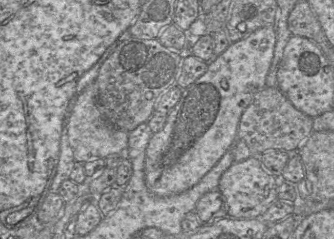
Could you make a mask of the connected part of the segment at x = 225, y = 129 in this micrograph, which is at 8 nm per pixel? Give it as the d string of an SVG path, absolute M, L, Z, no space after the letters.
M274 26L256 30L247 37L231 43L226 51L216 56L206 73L197 81L183 89L177 105L166 116L162 130L153 133L146 149L145 182L148 190L159 197L182 193L196 185L232 148L238 139L241 116L251 103L254 94L266 87L276 44Z

